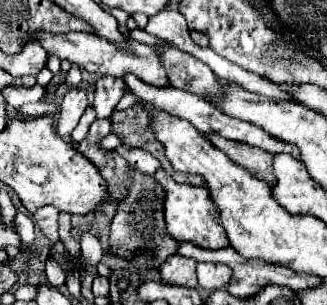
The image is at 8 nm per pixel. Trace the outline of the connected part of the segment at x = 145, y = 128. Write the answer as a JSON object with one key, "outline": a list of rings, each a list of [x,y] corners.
{"outline":[[[141,106],[127,108],[123,112],[113,112],[111,116],[113,122],[113,134],[117,134],[127,146],[138,147],[149,151],[155,156],[171,176],[175,176],[175,182],[179,184],[189,184],[189,186],[203,186],[203,178],[195,174],[179,174],[173,170],[170,162],[165,157],[162,144],[157,141],[151,128],[151,118]]]}

